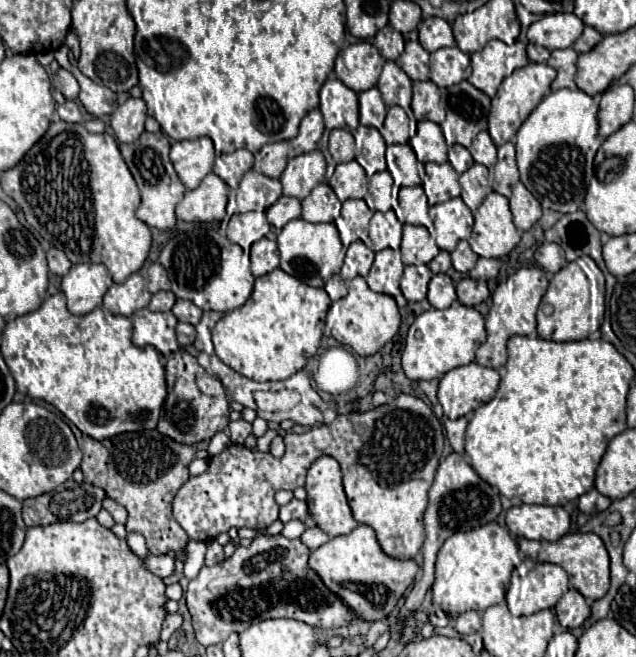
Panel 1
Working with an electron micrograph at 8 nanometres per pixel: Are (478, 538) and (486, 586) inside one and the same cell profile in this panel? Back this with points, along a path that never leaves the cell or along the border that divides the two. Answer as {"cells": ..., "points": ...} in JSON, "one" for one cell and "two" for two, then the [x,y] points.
{"cells":"one","points":[[489,557]]}

